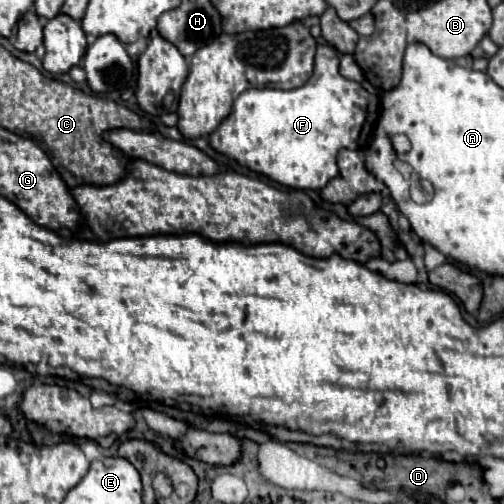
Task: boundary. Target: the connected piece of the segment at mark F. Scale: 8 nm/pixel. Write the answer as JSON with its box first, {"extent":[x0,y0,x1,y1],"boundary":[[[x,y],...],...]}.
{"extent":[210,44,378,190],"boundary":[[[320,44],[314,58],[312,78],[294,90],[274,90],[274,88],[250,88],[244,90],[236,100],[232,114],[210,134],[210,146],[216,152],[236,160],[240,166],[250,168],[252,172],[264,174],[274,182],[298,188],[298,190],[320,190],[334,176],[338,176],[336,154],[342,148],[358,148],[356,132],[370,132],[370,114],[378,112],[378,96],[362,88],[362,84],[346,80],[338,72],[338,52],[330,44]]]}

